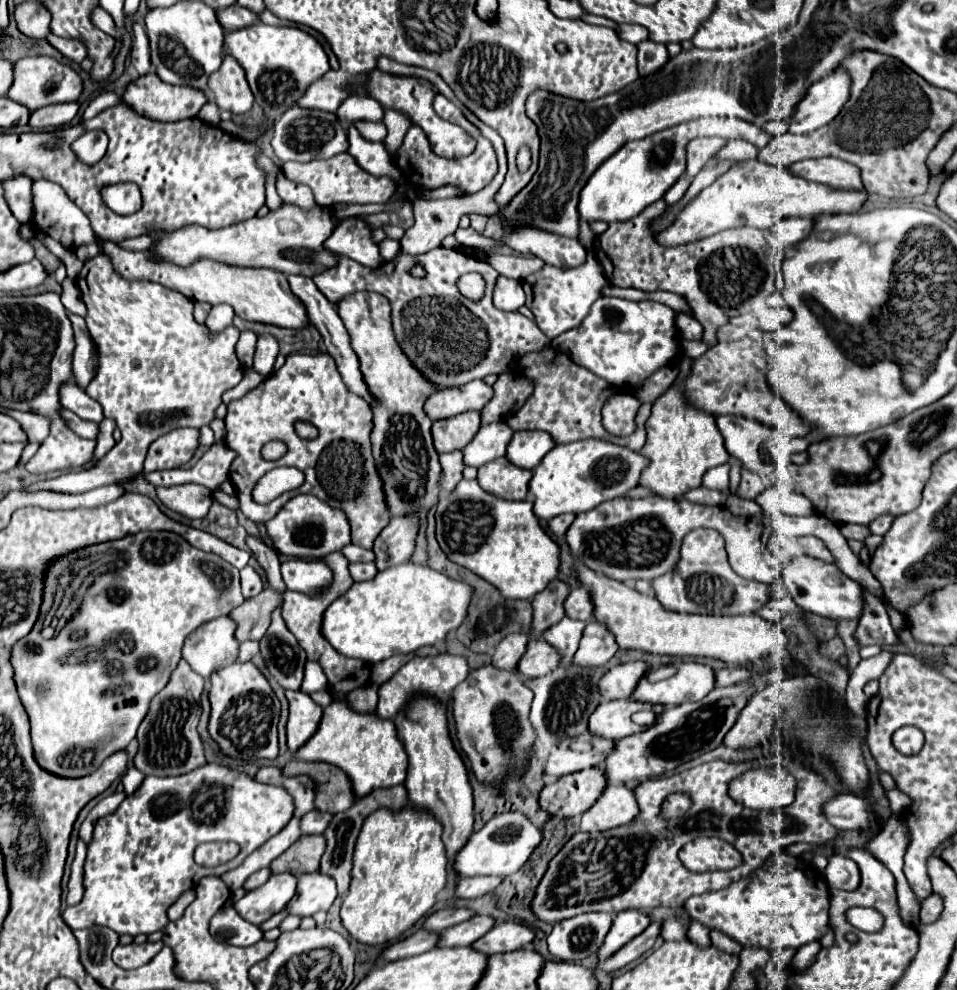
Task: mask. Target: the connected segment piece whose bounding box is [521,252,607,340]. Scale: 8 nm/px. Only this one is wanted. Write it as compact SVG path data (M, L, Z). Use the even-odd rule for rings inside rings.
M589 252L587 260L575 268L557 268L545 264L539 272L523 278L521 286L527 294L527 304L531 304L535 324L549 340L553 340L583 322L583 318L589 314L591 304L601 298L601 290L607 286L607 276L595 254Z

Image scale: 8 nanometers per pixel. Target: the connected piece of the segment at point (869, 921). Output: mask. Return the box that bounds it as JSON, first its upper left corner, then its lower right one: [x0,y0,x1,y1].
[846,907,883,932]

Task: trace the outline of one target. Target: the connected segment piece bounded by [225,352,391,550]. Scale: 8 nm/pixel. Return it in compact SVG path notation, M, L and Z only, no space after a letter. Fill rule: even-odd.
M327 352L315 356L289 354L281 370L267 376L265 382L243 398L229 402L225 426L225 444L237 452L229 478L241 500L241 512L247 518L257 524L265 524L265 520L271 520L293 496L311 494L345 512L353 532L353 544L367 550L373 548L375 538L389 524L391 516L385 502L383 482L371 456L371 408L363 398L347 390L341 374L337 372L335 360ZM295 422L311 422L319 436L315 440L299 438ZM271 440L281 440L287 446L287 454L275 462L267 462L261 456L261 446ZM275 466L293 466L301 470L305 474L305 482L269 504L257 504L251 492L259 478Z

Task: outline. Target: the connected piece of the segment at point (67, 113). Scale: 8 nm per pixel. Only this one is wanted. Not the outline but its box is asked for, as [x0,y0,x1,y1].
[29,102,79,130]

